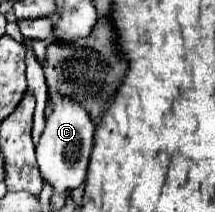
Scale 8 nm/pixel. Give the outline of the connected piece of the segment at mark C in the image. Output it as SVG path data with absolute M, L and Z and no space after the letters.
M54 96L54 110L46 118L46 128L40 136L40 144L36 146L36 158L42 178L54 186L54 192L72 190L84 182L88 170L88 158L94 142L92 136L94 136L94 124L88 118L86 110L66 98Z

